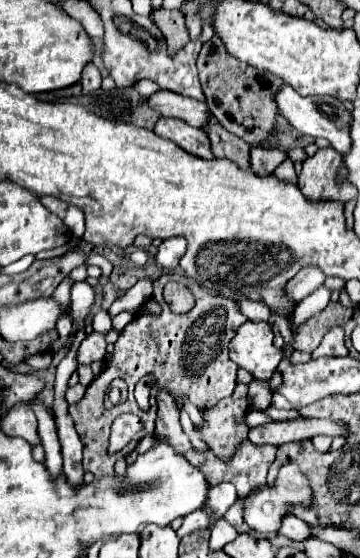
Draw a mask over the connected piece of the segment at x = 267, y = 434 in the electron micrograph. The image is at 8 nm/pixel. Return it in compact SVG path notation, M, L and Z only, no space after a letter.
M294 418L286 422L274 422L268 420L262 426L250 428L248 440L256 446L272 444L272 446L282 446L294 440L310 440L312 436L326 434L326 436L342 436L344 428L334 422L334 420L312 420L312 418Z

